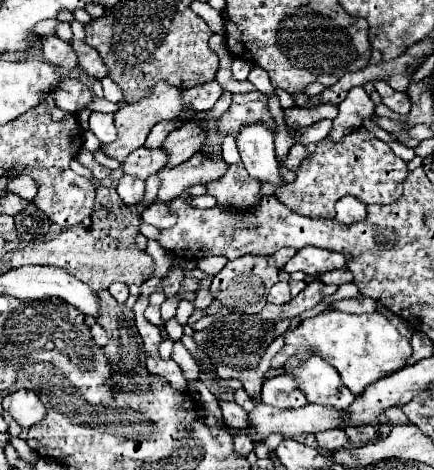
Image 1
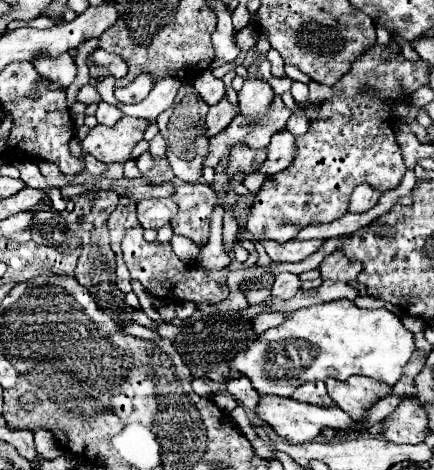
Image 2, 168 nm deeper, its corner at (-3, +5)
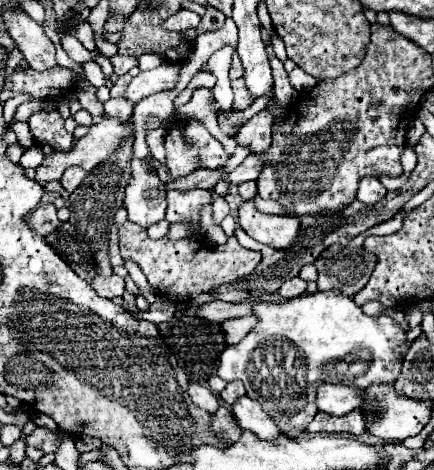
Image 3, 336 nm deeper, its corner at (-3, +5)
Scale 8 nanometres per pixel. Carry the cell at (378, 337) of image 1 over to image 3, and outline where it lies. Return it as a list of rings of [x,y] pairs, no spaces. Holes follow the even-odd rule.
[[[328,290],[328,292],[316,292],[316,294],[304,294],[304,296],[298,296],[298,298],[292,298],[284,304],[254,304],[254,316],[258,316],[258,328],[252,330],[240,344],[234,344],[234,346],[228,346],[222,356],[220,356],[220,368],[218,368],[218,376],[226,382],[232,382],[232,380],[244,380],[244,384],[248,384],[248,396],[252,396],[254,400],[260,400],[260,404],[264,404],[264,408],[268,408],[268,412],[272,412],[272,416],[276,416],[276,422],[284,428],[284,434],[288,438],[298,438],[306,426],[312,422],[314,414],[316,414],[316,404],[314,404],[314,398],[316,398],[316,388],[320,386],[320,382],[328,382],[328,384],[342,384],[342,386],[356,386],[356,388],[366,388],[368,384],[376,384],[376,380],[380,382],[394,382],[400,374],[402,374],[402,354],[396,354],[398,348],[402,348],[406,344],[406,332],[402,330],[402,326],[390,318],[390,316],[378,316],[378,318],[372,318],[372,316],[366,316],[362,312],[360,306],[356,306],[356,302],[352,298],[348,298],[346,294],[342,292],[336,292],[336,290]]]

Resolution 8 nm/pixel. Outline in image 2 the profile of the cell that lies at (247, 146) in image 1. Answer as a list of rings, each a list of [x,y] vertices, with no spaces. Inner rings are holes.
[[[254,60],[248,64],[248,78],[238,92],[238,102],[240,102],[240,112],[246,114],[252,122],[264,118],[268,114],[270,102],[274,98],[274,90],[266,80],[258,78],[258,62]]]

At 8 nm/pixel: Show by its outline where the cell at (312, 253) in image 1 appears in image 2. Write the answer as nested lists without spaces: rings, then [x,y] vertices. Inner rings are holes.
[[[260,240],[260,244],[274,262],[300,262],[310,254],[314,254],[316,248],[322,248],[324,240],[288,240],[284,244],[276,244],[272,240]]]

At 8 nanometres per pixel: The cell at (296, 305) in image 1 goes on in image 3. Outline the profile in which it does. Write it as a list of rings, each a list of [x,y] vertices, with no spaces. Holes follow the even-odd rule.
[[[248,316],[248,318],[234,318],[234,320],[226,320],[222,324],[224,328],[224,334],[226,334],[226,340],[228,344],[238,344],[248,332],[252,332],[258,324],[258,318],[256,316]]]

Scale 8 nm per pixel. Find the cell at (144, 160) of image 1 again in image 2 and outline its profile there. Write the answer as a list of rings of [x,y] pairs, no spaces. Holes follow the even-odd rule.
[[[180,86],[174,104],[158,116],[160,134],[166,138],[166,156],[178,180],[198,182],[204,168],[204,156],[208,156],[210,136],[204,136],[204,118],[208,114],[206,102],[196,94],[194,86]]]

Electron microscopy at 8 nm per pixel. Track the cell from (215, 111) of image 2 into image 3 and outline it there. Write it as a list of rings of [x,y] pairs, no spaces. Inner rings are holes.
[[[232,80],[232,90],[234,90],[234,110],[246,110],[252,104],[252,96],[248,96],[248,90],[244,88],[244,80]]]

